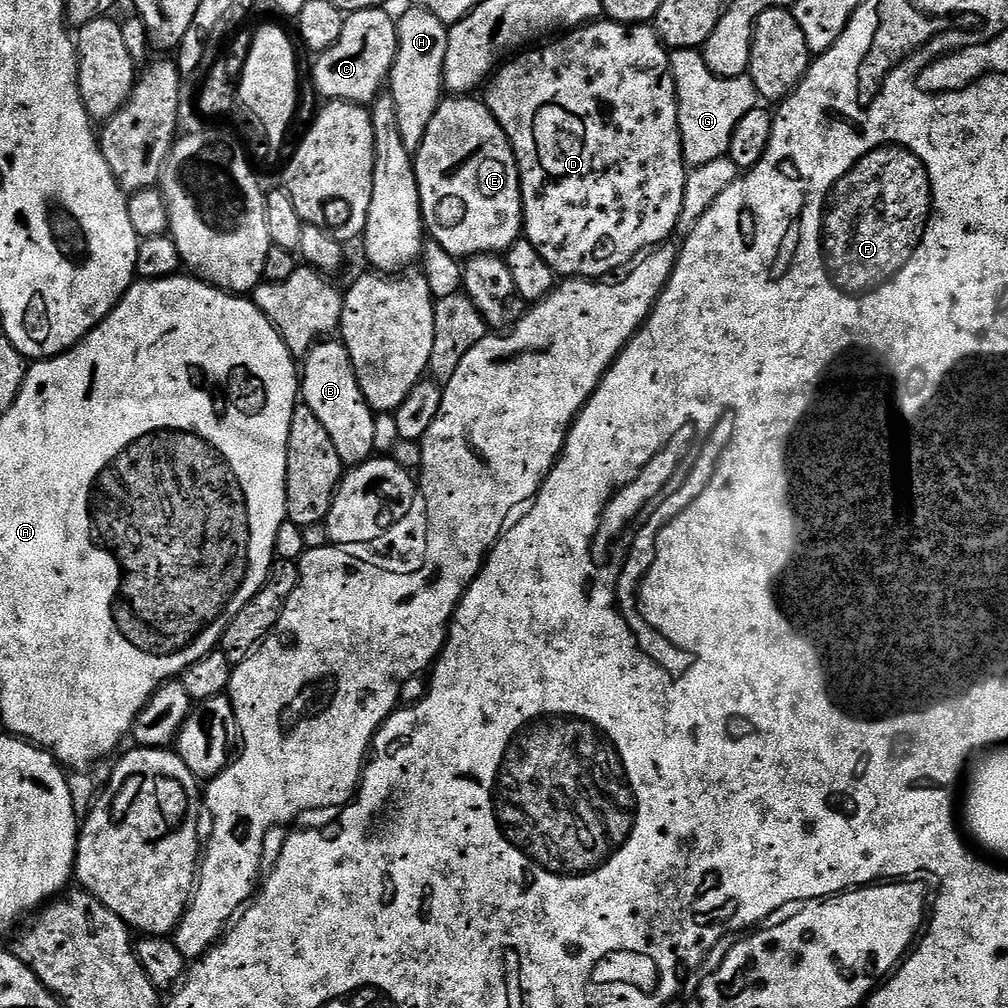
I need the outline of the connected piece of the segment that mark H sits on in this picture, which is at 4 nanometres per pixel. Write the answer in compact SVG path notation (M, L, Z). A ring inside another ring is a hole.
M411 6L405 8L405 12L396 20L396 57L392 73L388 75L387 87L394 98L398 130L402 130L402 142L406 150L414 154L420 149L422 138L426 138L430 118L434 118L446 92L444 63L449 25L438 22L438 18L430 14L430 10Z

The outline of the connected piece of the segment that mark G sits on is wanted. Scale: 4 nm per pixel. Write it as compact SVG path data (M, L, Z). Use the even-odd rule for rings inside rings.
M677 48L671 53L670 67L676 80L678 122L684 162L689 169L706 166L728 154L734 126L750 110L758 107L756 87L751 76L716 76L706 66L703 55L695 48Z

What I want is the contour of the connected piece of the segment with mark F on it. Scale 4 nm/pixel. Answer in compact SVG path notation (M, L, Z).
M881 146L875 148L870 154L866 154L855 165L855 171L852 176L848 176L844 180L844 184L840 184L840 188L836 188L836 196L832 196L832 212L828 212L828 277L832 283L842 292L849 294L864 294L869 290L875 289L881 284L888 283L896 273L900 272L900 264L904 264L904 256L908 256L908 248L912 248L912 244L916 244L916 236L920 236L920 224L928 221L932 210L932 187L928 181L928 172L924 168L924 163L918 159L916 155L908 148L899 146Z

